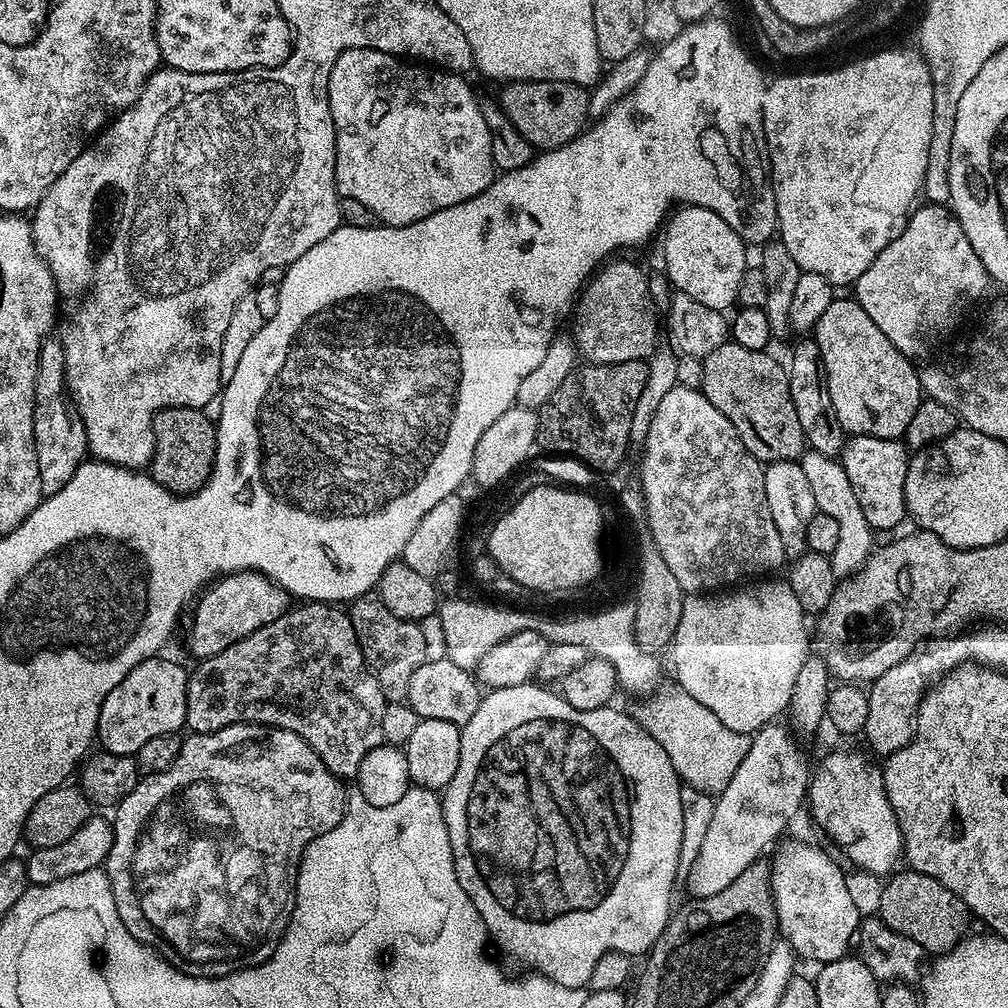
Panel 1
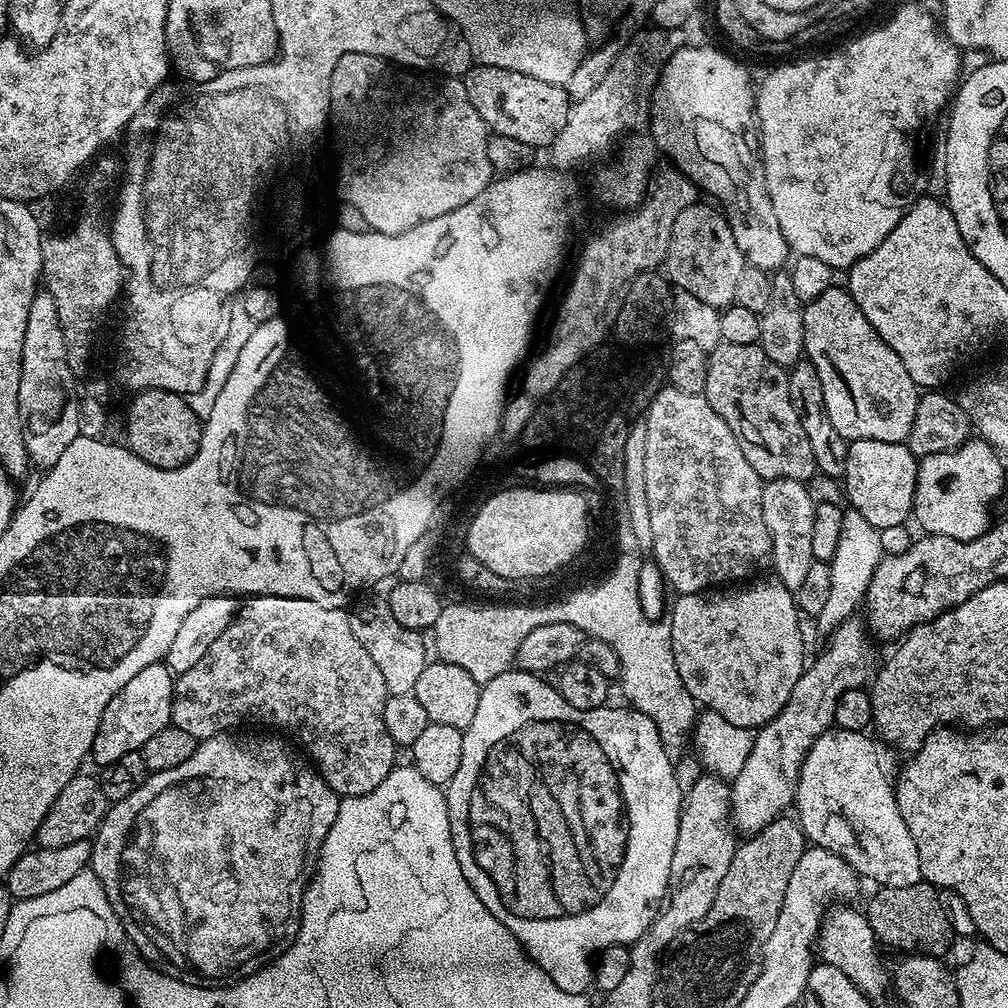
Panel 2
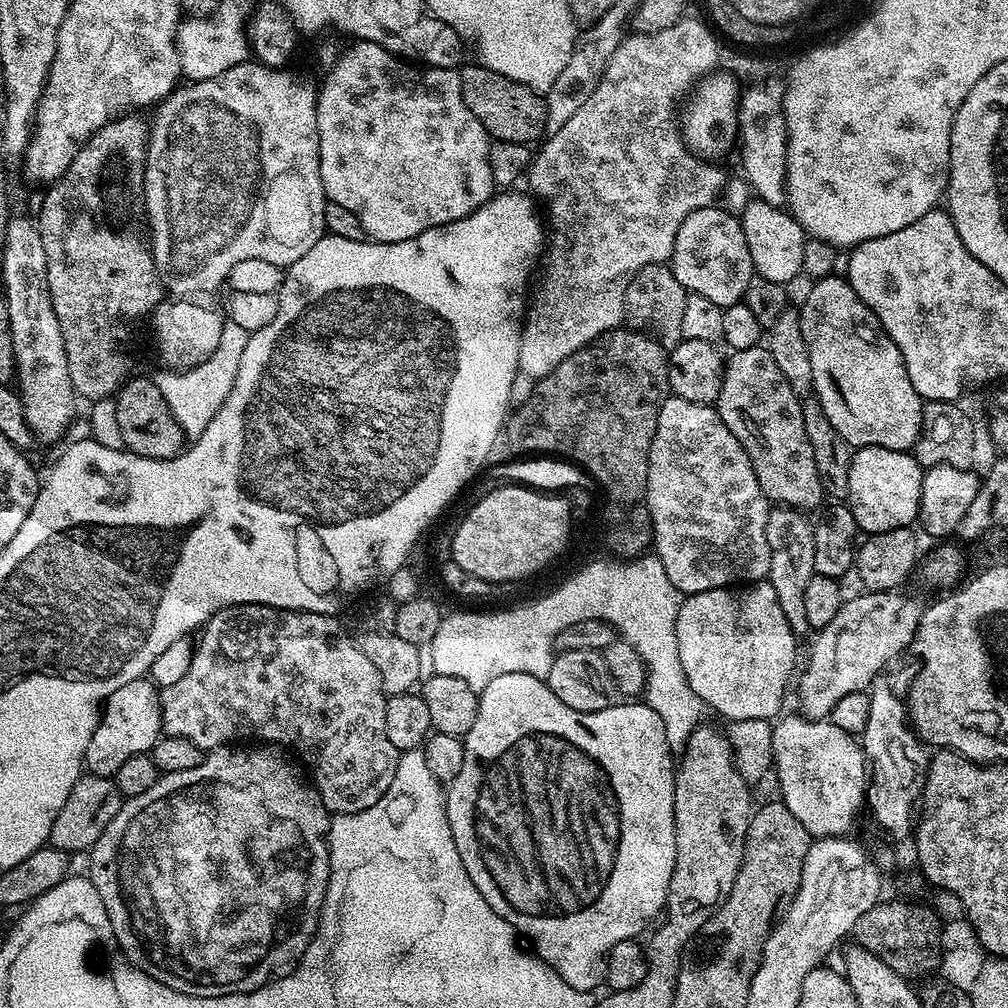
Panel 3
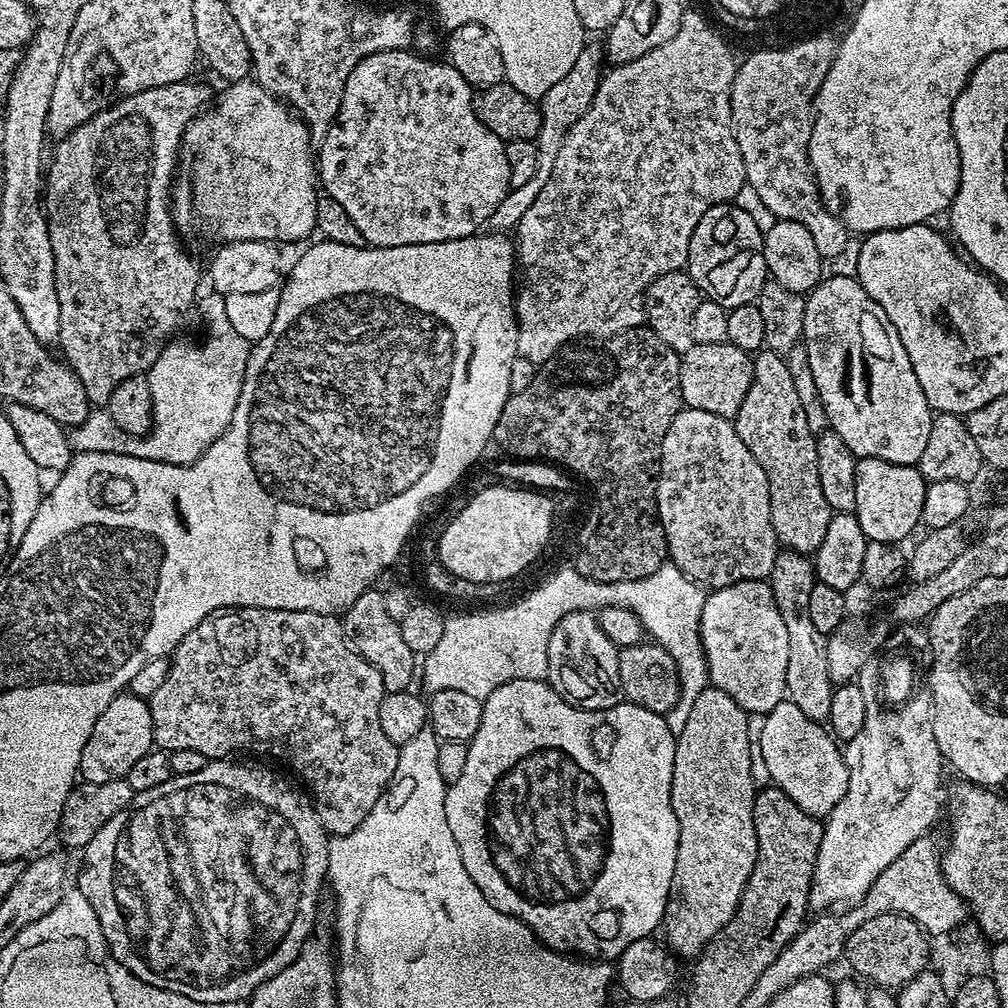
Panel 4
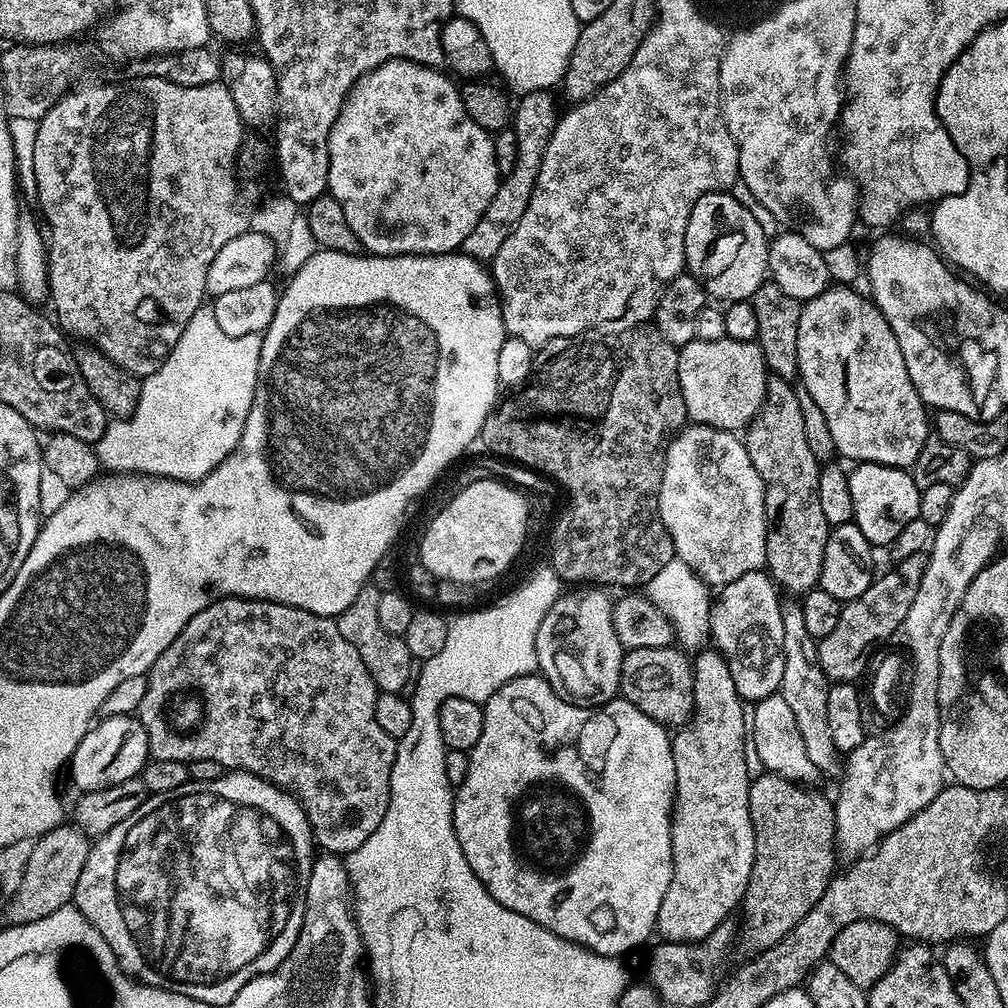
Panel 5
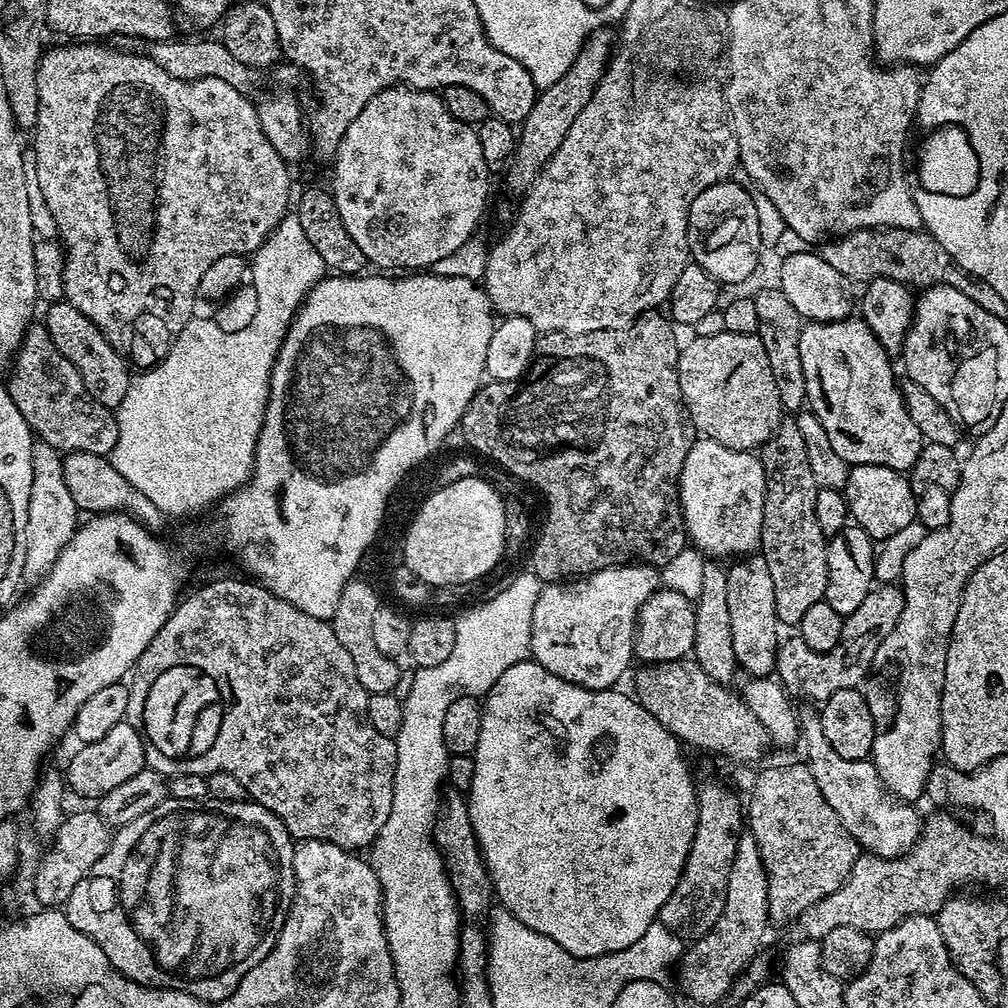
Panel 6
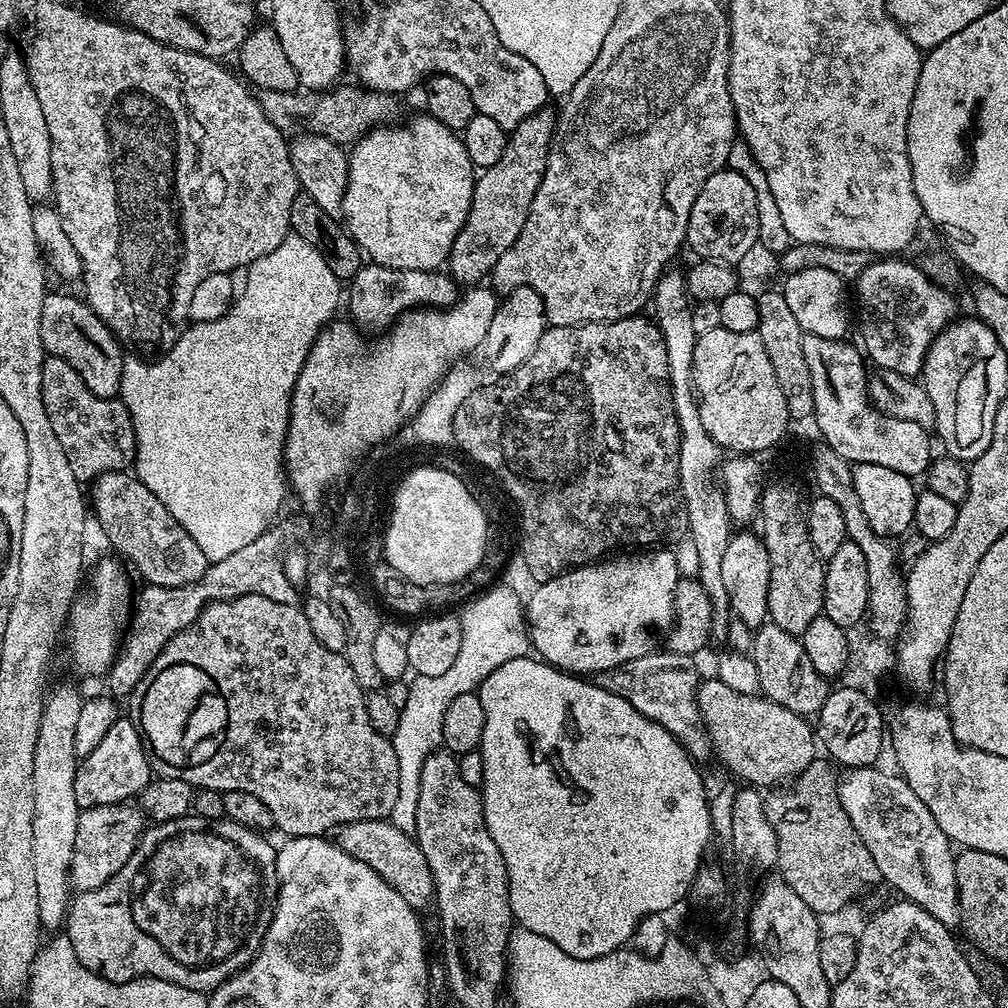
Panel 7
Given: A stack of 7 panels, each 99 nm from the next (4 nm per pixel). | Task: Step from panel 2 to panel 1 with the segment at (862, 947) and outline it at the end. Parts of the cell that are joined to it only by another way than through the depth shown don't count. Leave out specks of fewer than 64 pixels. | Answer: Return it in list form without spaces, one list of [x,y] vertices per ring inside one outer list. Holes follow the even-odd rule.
[[[787,840],[775,849],[776,857],[770,860],[779,935],[788,941],[801,961],[816,960],[817,965],[822,965],[841,960],[849,955],[862,919],[848,889],[848,880],[822,849],[811,848],[800,840]]]

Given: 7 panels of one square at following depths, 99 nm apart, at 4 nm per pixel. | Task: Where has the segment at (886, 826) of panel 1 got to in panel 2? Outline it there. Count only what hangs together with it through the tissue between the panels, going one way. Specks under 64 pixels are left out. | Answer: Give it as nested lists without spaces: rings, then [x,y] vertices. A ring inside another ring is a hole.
[[[831,728],[815,740],[800,767],[794,810],[805,837],[815,846],[836,853],[861,879],[870,879],[879,887],[905,887],[921,883],[918,848],[898,808],[895,789],[887,778],[875,744],[867,733]]]

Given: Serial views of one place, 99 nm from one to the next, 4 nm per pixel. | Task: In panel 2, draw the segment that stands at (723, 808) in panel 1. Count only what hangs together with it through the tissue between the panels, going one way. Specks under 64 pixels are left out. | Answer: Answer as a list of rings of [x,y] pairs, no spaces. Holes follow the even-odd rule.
[[[849,618],[836,627],[827,637],[824,653],[813,664],[811,661],[798,678],[788,705],[755,733],[750,756],[730,784],[730,823],[737,833],[761,832],[770,822],[781,819],[787,808],[793,807],[800,767],[815,740],[835,725],[837,698],[846,690],[861,687],[869,679],[873,671],[873,641],[865,625],[861,621],[860,624],[856,618]]]

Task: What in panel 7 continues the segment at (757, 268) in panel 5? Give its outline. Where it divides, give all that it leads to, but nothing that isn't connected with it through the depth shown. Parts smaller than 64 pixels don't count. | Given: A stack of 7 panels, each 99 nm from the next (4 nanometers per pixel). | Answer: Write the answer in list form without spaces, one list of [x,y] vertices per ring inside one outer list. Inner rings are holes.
[[[725,170],[706,178],[694,206],[690,210],[690,222],[686,237],[687,247],[693,248],[697,257],[718,260],[735,265],[742,254],[758,241],[758,198],[754,198],[754,186],[735,170]]]

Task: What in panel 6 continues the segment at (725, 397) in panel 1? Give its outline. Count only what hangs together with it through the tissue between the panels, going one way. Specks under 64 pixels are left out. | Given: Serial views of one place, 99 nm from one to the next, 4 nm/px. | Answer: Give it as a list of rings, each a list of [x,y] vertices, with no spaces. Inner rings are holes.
[[[785,419],[759,449],[758,455],[766,477],[764,521],[758,552],[766,558],[766,566],[770,566],[777,621],[781,625],[796,626],[809,606],[824,599],[830,573],[826,570],[829,537],[824,535],[822,526],[818,526],[818,517],[814,514],[817,486],[806,459],[806,441],[802,439],[802,430],[798,430],[795,419]]]

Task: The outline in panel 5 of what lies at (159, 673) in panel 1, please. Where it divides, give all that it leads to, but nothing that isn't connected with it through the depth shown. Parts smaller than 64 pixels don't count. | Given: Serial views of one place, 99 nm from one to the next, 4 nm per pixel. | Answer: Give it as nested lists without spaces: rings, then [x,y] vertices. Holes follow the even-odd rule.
[[[135,715],[104,716],[93,723],[82,742],[78,742],[78,750],[74,750],[70,761],[72,784],[80,794],[118,786],[118,782],[137,779],[149,759],[146,730],[139,718]]]

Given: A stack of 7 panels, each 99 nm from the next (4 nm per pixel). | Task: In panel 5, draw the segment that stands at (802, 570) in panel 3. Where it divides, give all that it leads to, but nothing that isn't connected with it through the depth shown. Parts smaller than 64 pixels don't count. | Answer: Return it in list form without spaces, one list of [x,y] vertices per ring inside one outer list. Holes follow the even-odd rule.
[[[785,603],[781,607],[782,634],[784,635],[784,669],[779,694],[786,700],[794,713],[798,731],[802,736],[806,753],[816,767],[817,773],[839,777],[842,772],[842,756],[837,752],[826,726],[826,698],[829,685],[820,663],[816,661],[818,641],[806,630],[806,621],[802,618],[799,603]]]

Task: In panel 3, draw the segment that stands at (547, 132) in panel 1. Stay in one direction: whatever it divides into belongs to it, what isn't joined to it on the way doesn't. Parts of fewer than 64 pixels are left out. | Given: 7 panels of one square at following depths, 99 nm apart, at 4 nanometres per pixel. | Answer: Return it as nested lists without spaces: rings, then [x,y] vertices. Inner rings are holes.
[[[476,64],[459,69],[464,101],[470,106],[474,118],[482,122],[482,126],[493,141],[535,145],[534,142],[543,134],[544,127],[550,124],[549,112],[541,93],[528,88],[522,82],[514,82],[494,70]]]

